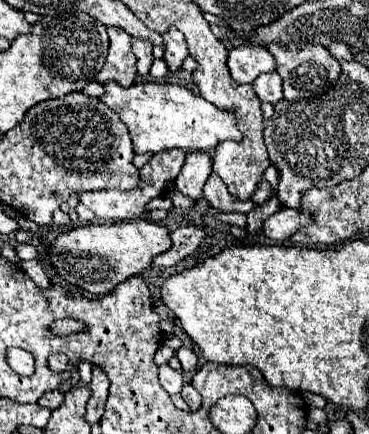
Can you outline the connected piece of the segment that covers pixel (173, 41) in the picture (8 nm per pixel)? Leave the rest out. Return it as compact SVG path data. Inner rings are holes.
M169 29L167 33L163 33L163 41L165 41L165 55L163 55L163 59L167 61L169 73L175 73L183 65L185 57L189 55L185 37L177 29Z

